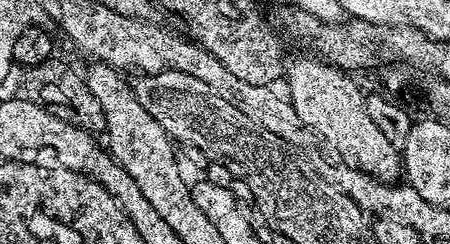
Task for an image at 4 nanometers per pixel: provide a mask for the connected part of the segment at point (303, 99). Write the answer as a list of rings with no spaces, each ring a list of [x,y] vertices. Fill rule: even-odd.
[[[311,57],[312,59],[296,59],[287,64],[286,80],[288,79],[287,98],[292,100],[294,109],[298,113],[305,125],[310,125],[310,129],[314,129],[314,133],[320,135],[321,140],[336,155],[346,161],[346,165],[350,165],[354,169],[358,169],[362,173],[370,173],[370,177],[380,179],[384,183],[394,183],[401,178],[402,175],[402,155],[394,146],[390,145],[390,140],[378,130],[378,125],[374,125],[374,121],[366,113],[364,108],[365,92],[360,91],[360,87],[355,83],[353,76],[349,72],[340,70],[339,67],[325,63],[319,57]]]

